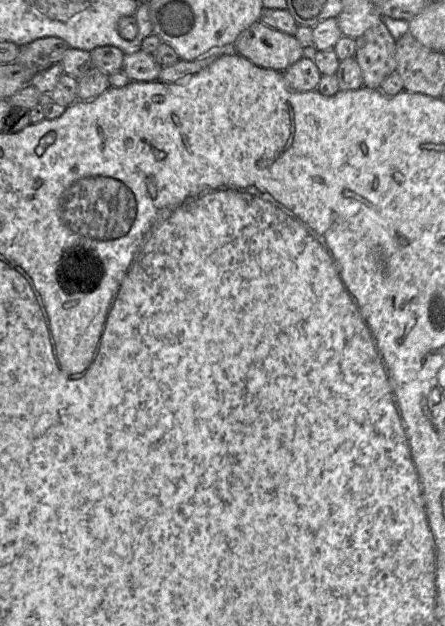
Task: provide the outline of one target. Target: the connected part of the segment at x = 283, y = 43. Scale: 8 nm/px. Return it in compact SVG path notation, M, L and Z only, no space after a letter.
M257 21L243 30L230 51L263 68L284 72L303 57L303 47L294 35Z

